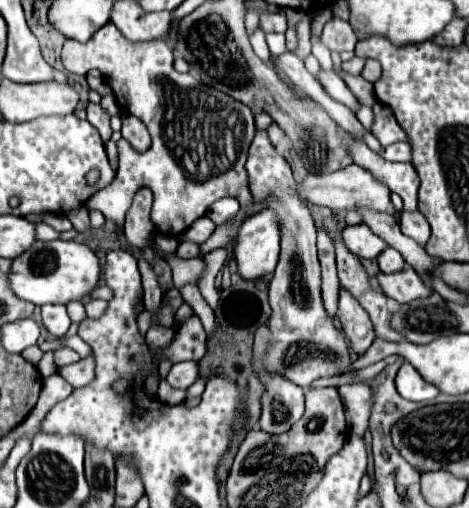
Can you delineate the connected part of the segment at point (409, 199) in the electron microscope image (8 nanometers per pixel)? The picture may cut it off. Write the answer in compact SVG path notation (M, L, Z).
M345 135L345 141L353 153L353 161L367 169L377 181L385 183L393 193L401 195L407 209L417 209L417 189L419 189L419 177L411 163L393 163L383 159L381 155L373 153L363 141L353 141L349 135Z

